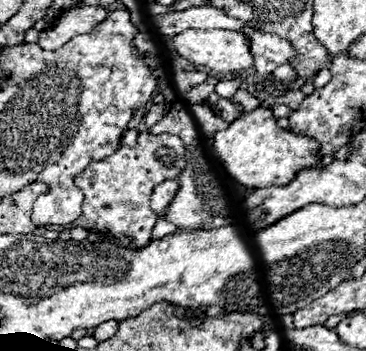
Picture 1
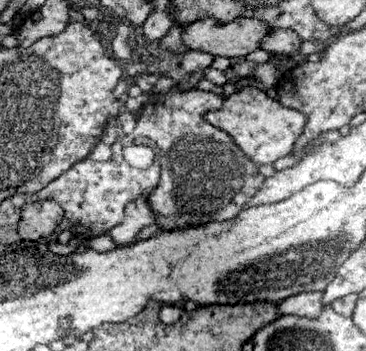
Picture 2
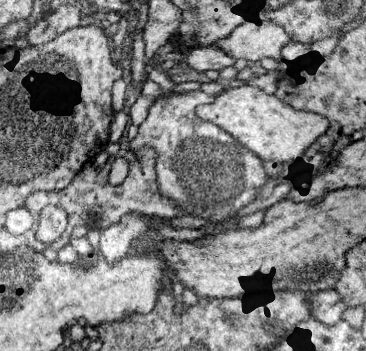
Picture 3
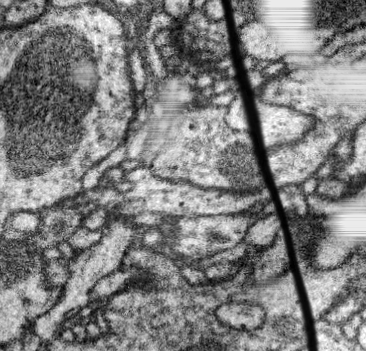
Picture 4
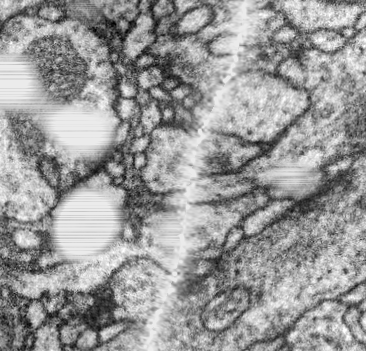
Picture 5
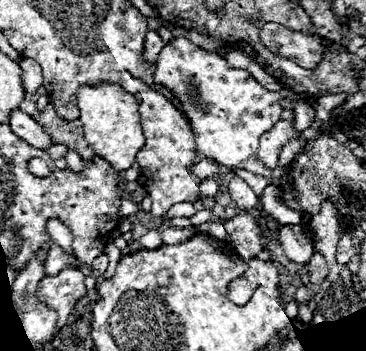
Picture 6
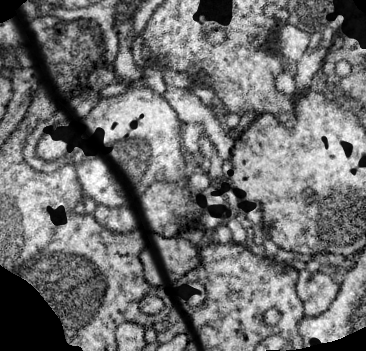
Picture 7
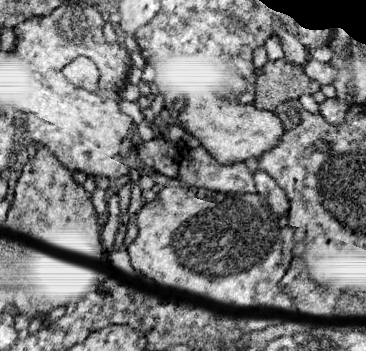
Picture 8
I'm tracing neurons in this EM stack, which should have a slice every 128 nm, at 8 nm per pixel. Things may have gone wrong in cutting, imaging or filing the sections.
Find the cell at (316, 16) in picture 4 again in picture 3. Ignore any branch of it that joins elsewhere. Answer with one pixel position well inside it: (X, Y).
(251, 41)

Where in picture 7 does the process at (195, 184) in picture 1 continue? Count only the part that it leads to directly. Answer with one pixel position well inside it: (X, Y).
(168, 207)

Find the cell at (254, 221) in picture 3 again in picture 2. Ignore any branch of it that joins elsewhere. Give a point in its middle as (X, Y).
(344, 162)

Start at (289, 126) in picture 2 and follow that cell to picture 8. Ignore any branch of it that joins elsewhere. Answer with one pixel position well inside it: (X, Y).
(232, 133)

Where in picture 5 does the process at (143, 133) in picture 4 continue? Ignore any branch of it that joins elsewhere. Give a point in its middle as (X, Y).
(114, 167)

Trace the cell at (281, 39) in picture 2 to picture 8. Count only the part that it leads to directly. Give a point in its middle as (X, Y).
(333, 109)

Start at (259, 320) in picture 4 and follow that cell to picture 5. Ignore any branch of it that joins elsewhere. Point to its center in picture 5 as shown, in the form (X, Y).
(227, 309)

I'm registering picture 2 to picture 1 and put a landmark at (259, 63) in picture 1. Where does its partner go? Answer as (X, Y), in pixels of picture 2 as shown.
(253, 48)

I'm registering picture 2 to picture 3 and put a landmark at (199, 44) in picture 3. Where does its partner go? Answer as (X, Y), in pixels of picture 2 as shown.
(192, 39)

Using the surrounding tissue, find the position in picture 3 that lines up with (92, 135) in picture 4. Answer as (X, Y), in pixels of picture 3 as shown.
(80, 130)

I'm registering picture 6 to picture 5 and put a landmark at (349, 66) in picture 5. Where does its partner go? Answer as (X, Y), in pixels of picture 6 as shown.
(49, 46)

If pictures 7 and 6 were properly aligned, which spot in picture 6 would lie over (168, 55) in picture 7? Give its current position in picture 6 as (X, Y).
(298, 147)

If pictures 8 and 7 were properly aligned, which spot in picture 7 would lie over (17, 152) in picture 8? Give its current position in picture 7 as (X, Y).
(306, 81)

